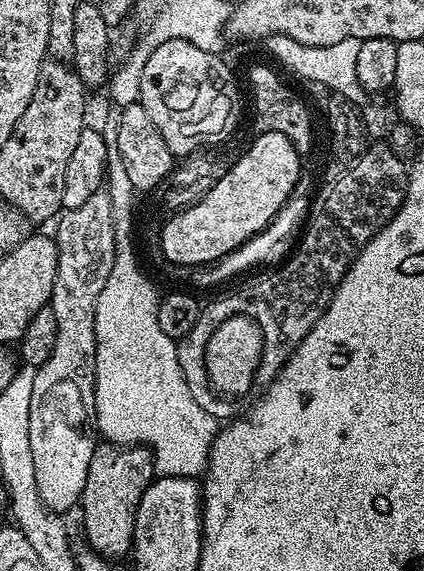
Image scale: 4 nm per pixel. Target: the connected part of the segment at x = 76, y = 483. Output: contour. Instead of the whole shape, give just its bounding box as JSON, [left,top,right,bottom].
[29,193,115,513]

